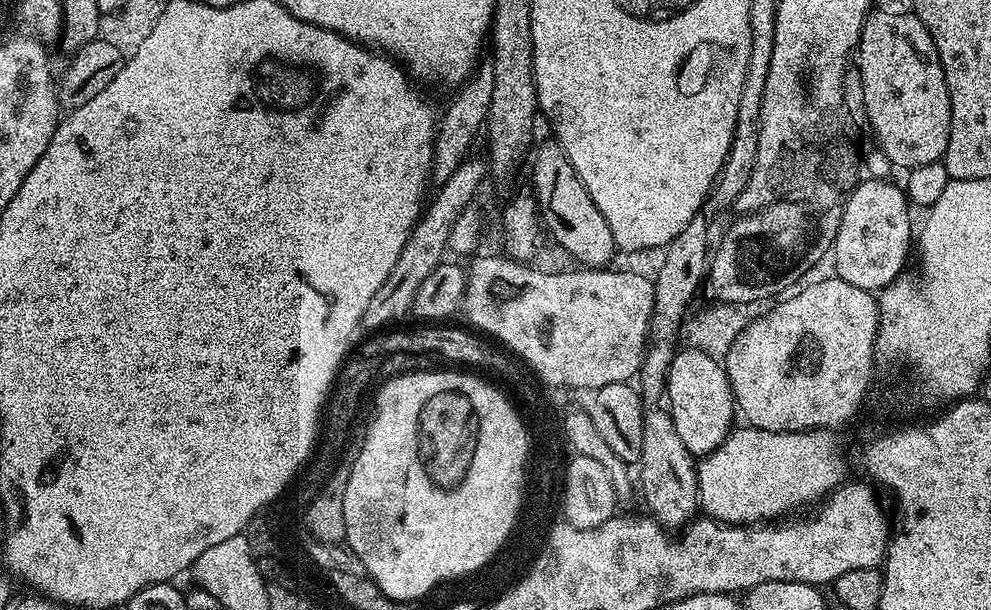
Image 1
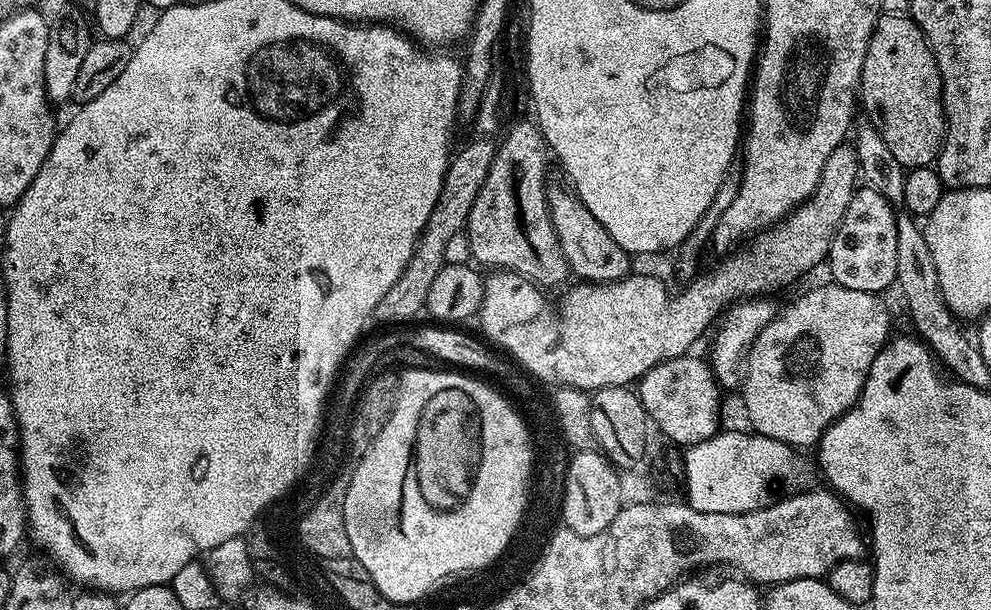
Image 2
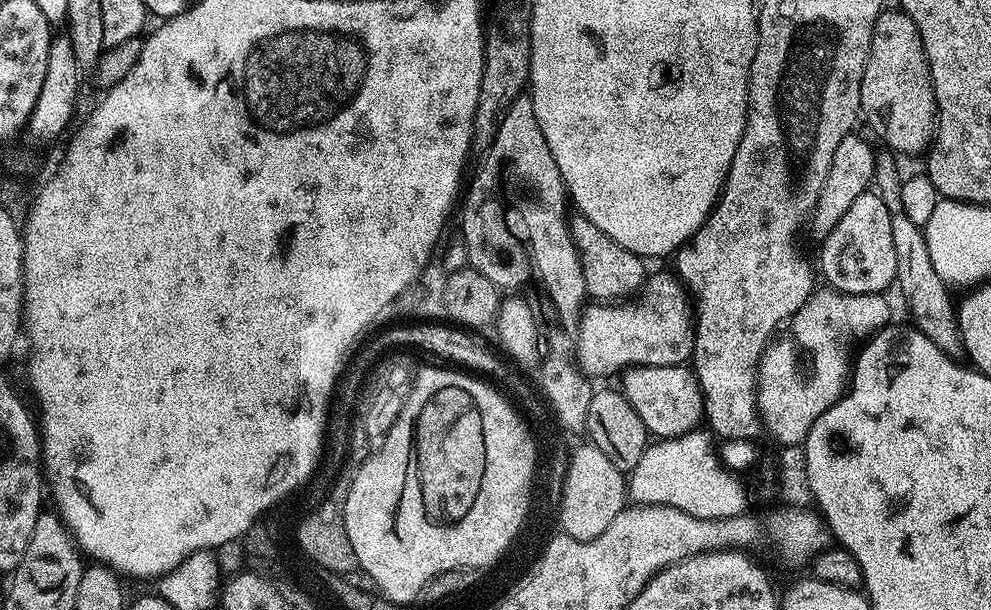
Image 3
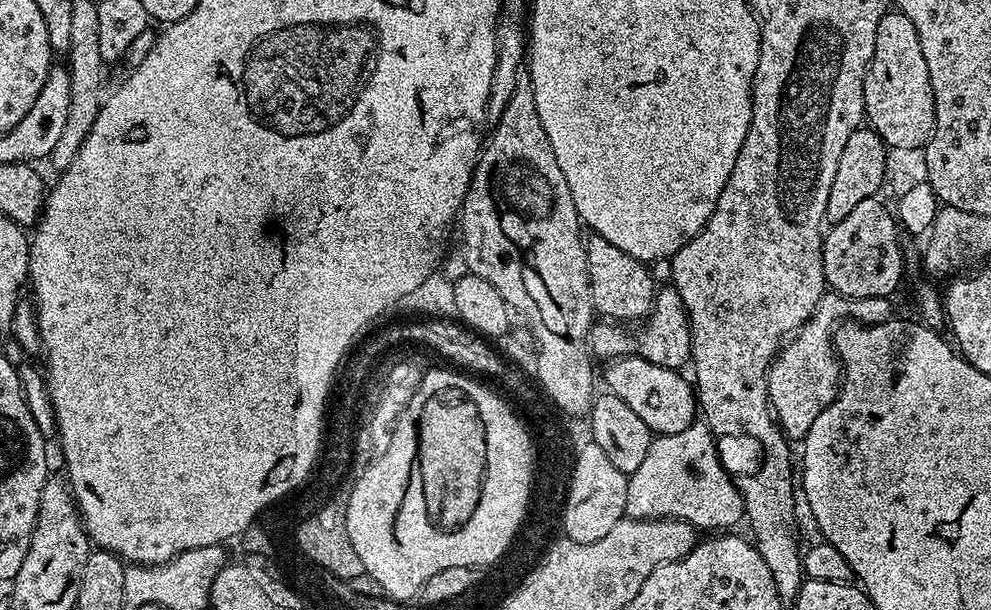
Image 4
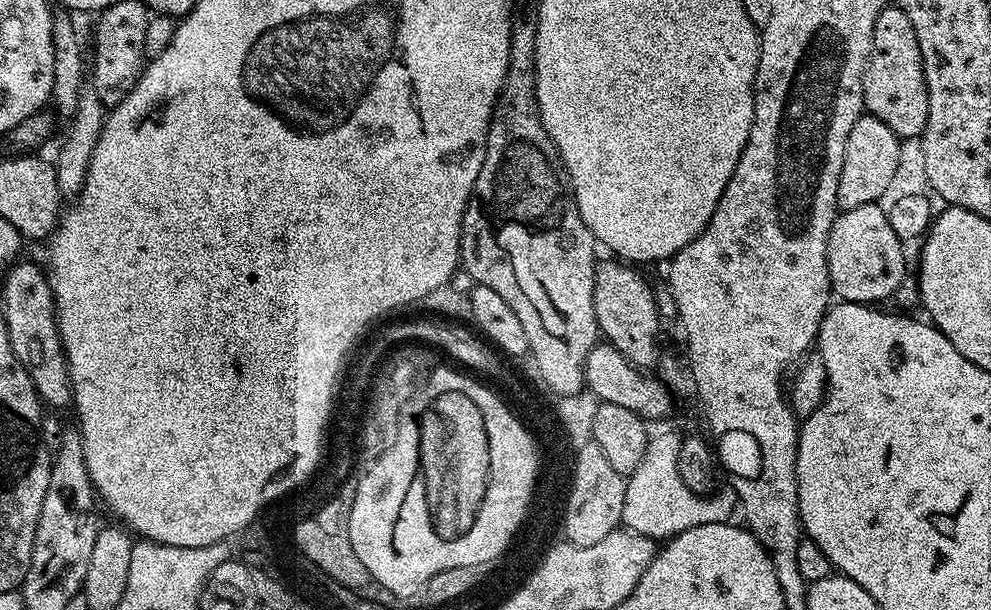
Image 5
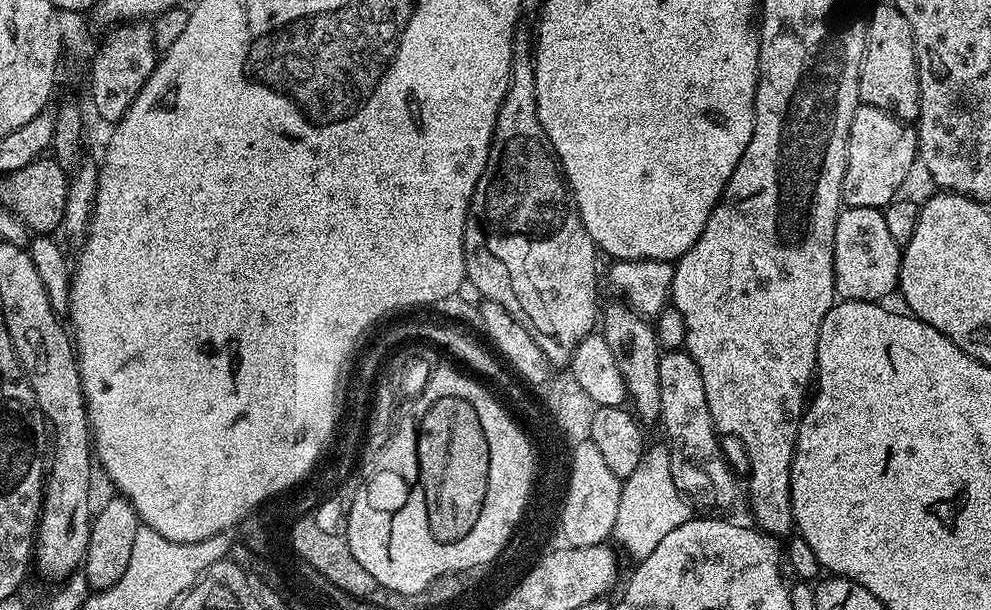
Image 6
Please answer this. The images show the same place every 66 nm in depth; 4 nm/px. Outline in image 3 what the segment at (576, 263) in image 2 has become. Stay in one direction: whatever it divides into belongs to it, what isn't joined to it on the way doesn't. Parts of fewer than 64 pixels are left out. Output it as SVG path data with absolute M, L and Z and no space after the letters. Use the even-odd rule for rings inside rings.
M579 214L573 215L570 220L572 245L576 247L576 253L582 266L582 278L584 279L584 291L596 302L620 302L631 294L639 293L645 279L645 261L635 256L626 246L618 246L614 238L602 234L590 218ZM574 217L574 218L573 218Z

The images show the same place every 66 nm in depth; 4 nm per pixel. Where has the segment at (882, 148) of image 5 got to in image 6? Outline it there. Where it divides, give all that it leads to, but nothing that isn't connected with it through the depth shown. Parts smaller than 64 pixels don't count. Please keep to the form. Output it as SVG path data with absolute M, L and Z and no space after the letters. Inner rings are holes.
M861 103L850 122L841 201L850 208L887 208L892 200L901 195L900 187L912 163L915 165L917 160L916 128L911 123L897 120L886 110Z

